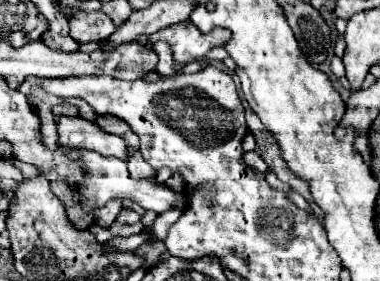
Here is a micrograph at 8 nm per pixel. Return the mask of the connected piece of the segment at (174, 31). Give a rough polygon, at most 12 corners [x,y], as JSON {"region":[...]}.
{"region":[[186,20],[152,34],[152,44],[168,42],[174,62],[186,66],[206,56],[214,40],[230,32],[210,36]]}

